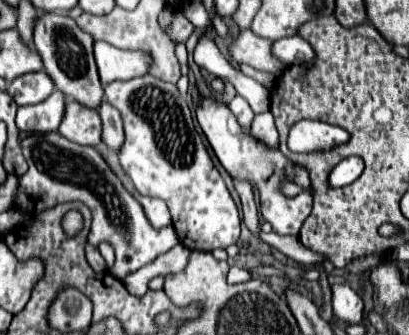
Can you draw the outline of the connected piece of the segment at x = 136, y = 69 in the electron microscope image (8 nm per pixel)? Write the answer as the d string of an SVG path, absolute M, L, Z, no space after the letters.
M95 41L95 61L103 85L111 81L141 77L149 71L149 65L153 65L151 55L147 55L145 51L113 49L113 45L103 41Z

